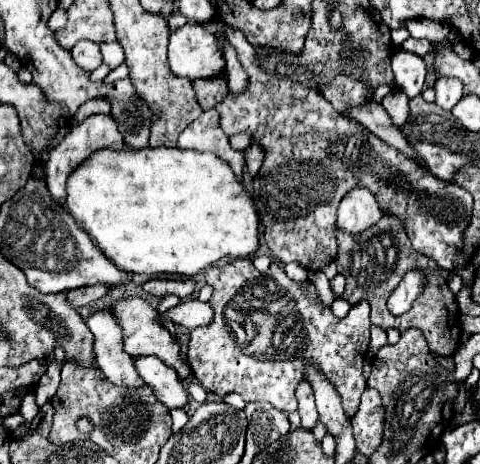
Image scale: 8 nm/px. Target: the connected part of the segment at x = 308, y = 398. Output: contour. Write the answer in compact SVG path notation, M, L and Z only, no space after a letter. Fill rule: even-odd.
M301 381L295 389L297 401L299 401L299 415L301 415L301 423L305 429L311 429L317 423L317 407L315 407L315 397L311 395L311 385L307 381Z

